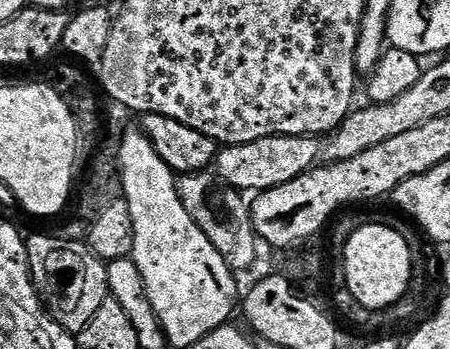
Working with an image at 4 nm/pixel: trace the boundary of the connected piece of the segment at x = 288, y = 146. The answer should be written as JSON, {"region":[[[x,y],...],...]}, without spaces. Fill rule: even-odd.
{"region":[[[272,136],[264,140],[252,140],[252,144],[223,147],[215,159],[217,177],[227,187],[239,192],[271,190],[280,184],[296,180],[296,176],[307,173],[319,165],[324,146],[314,136]]]}

